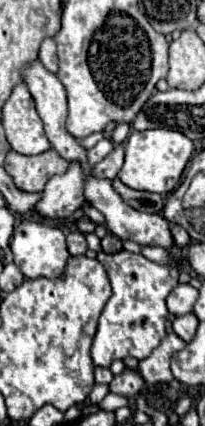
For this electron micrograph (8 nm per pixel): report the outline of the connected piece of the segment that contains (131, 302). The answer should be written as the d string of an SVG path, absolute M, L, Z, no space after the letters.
M120 250L116 254L100 252L98 262L108 272L112 284L112 296L100 314L98 332L90 348L92 360L96 366L104 368L108 368L116 358L122 360L126 356L134 356L142 360L150 356L150 352L166 336L164 322L168 318L168 310L164 298L178 284L178 268L172 264L152 262L142 254L134 254L128 250Z

